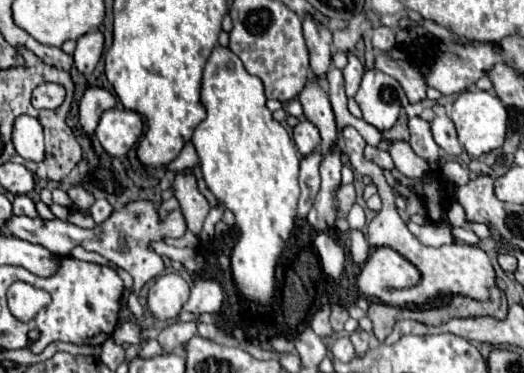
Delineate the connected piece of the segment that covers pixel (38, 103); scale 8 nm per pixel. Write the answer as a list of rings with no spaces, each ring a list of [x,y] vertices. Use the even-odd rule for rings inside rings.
[[[39,84],[31,96],[31,104],[35,108],[47,108],[47,110],[59,108],[63,100],[65,100],[65,88],[61,84]]]

